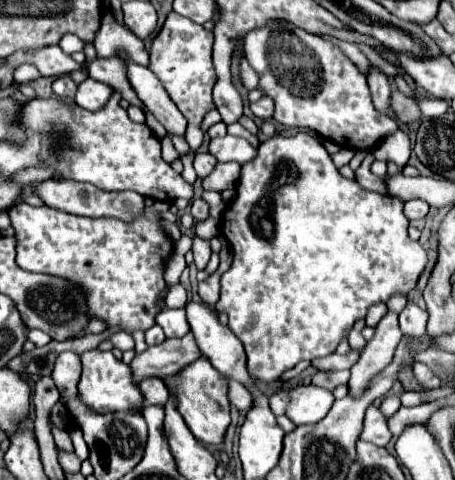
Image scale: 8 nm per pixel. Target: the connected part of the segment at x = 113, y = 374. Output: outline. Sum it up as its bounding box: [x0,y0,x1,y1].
[79,349,145,413]

